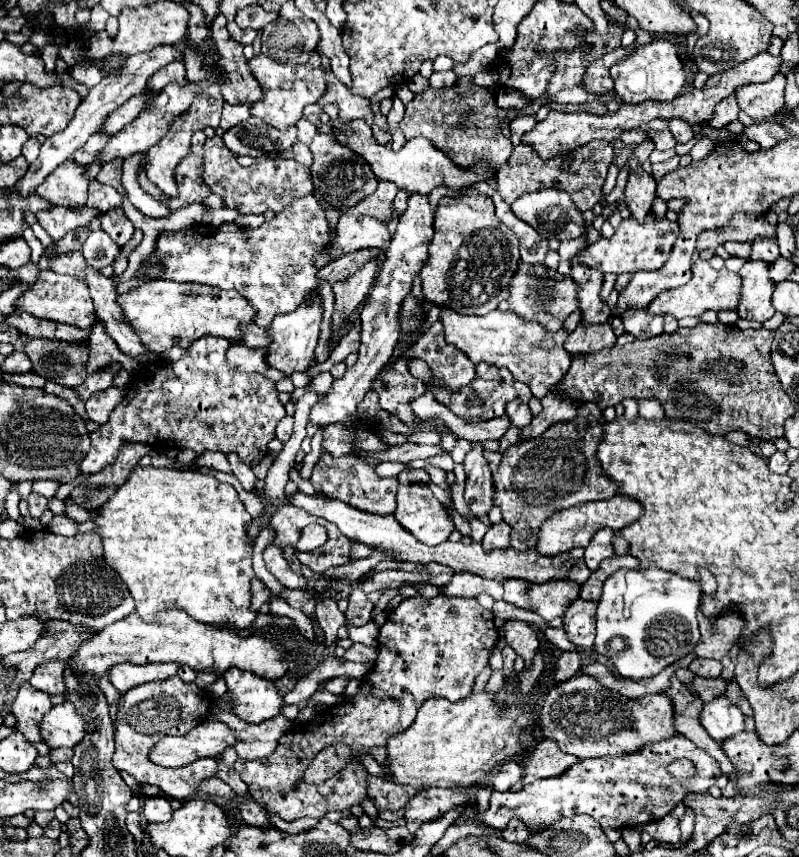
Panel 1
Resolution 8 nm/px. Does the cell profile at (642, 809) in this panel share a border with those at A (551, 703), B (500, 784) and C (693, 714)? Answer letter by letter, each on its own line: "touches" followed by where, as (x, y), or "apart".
A: touches (630, 752)
B: touches (501, 791)
C: touches (701, 749)

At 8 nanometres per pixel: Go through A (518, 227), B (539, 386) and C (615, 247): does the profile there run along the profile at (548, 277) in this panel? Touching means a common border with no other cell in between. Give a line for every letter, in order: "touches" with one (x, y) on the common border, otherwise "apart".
A: touches (531, 263)
B: touches (533, 320)
C: apart

